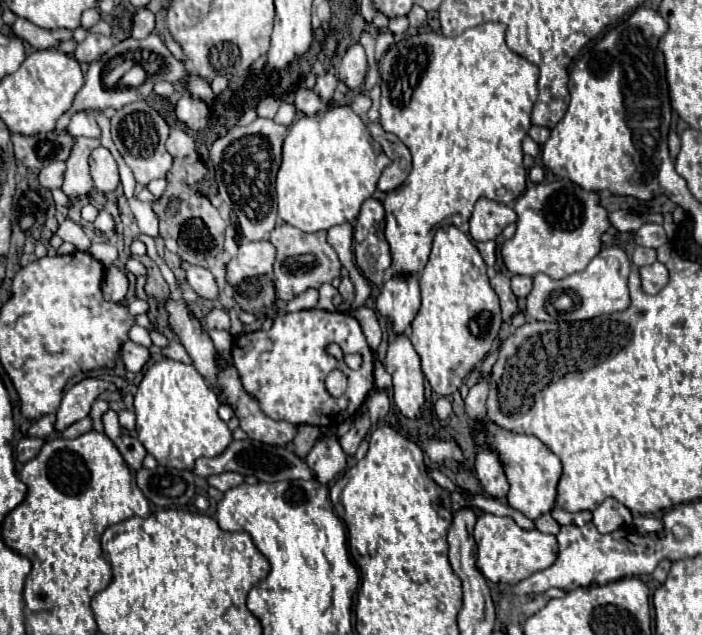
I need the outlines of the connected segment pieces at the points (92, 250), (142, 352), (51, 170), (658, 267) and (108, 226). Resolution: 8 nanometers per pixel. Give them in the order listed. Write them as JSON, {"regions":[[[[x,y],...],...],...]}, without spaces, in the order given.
{"regions":[[[[92,242],[90,248],[88,248],[88,254],[90,254],[92,258],[96,258],[100,264],[110,266],[110,264],[116,260],[118,250],[116,250],[110,242]]],[[[130,340],[122,344],[122,362],[124,362],[124,368],[126,370],[140,372],[142,366],[148,362],[148,358],[150,358],[148,348],[144,348],[140,344],[134,344]]],[[[58,160],[58,162],[52,162],[50,166],[42,168],[38,180],[40,180],[40,184],[44,188],[50,188],[50,190],[52,188],[60,188],[62,182],[64,182],[64,172],[66,172],[66,164]]],[[[654,262],[650,266],[640,268],[640,278],[642,278],[642,290],[644,292],[658,294],[668,282],[668,270],[662,262]]],[[[100,210],[100,214],[98,214],[98,218],[94,220],[94,226],[100,230],[100,232],[104,232],[104,234],[108,234],[108,232],[112,232],[112,226],[114,226],[114,220],[112,220],[112,216],[108,214],[108,212],[104,212],[104,210]]]]}

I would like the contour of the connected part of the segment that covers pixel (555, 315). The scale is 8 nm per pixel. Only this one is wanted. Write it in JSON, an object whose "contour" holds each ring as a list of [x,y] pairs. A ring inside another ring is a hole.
{"contour":[[[617,244],[602,248],[582,272],[574,272],[562,280],[552,280],[546,274],[536,274],[534,288],[526,300],[526,312],[530,318],[544,322],[590,320],[602,314],[622,312],[630,306],[628,274],[630,260],[625,250]]]}

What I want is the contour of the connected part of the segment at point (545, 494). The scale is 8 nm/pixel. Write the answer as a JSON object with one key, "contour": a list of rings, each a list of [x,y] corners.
{"contour":[[[490,422],[490,434],[480,434],[476,440],[478,442],[488,442],[496,448],[498,456],[502,458],[502,466],[510,484],[508,490],[508,504],[516,510],[520,510],[526,518],[536,520],[542,514],[548,514],[554,508],[556,500],[556,486],[562,476],[562,464],[556,454],[552,454],[538,438],[526,436],[526,434],[514,434],[508,430],[502,430],[494,422]]]}

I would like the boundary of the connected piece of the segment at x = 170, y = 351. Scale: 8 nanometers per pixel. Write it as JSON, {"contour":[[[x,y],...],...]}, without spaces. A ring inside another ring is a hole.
{"contour":[[[170,334],[168,336],[168,346],[162,350],[162,356],[164,358],[172,358],[172,360],[180,360],[180,362],[184,362],[184,364],[190,364],[192,360],[190,360],[190,356],[186,354],[186,350],[184,350],[184,346]]]}

